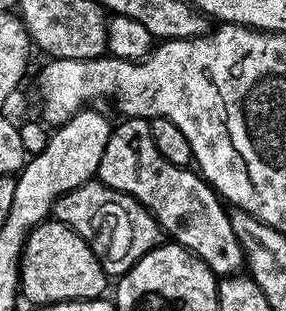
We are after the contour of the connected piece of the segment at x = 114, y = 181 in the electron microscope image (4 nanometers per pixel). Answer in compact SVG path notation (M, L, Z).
M124 118L119 122L121 124L117 123L112 129L106 150L102 150L99 183L133 196L152 213L161 229L172 235L169 237L175 243L193 252L217 277L239 273L246 264L244 248L234 234L229 211L224 210L225 205L217 196L216 189L191 167L179 168L158 154L149 121Z

